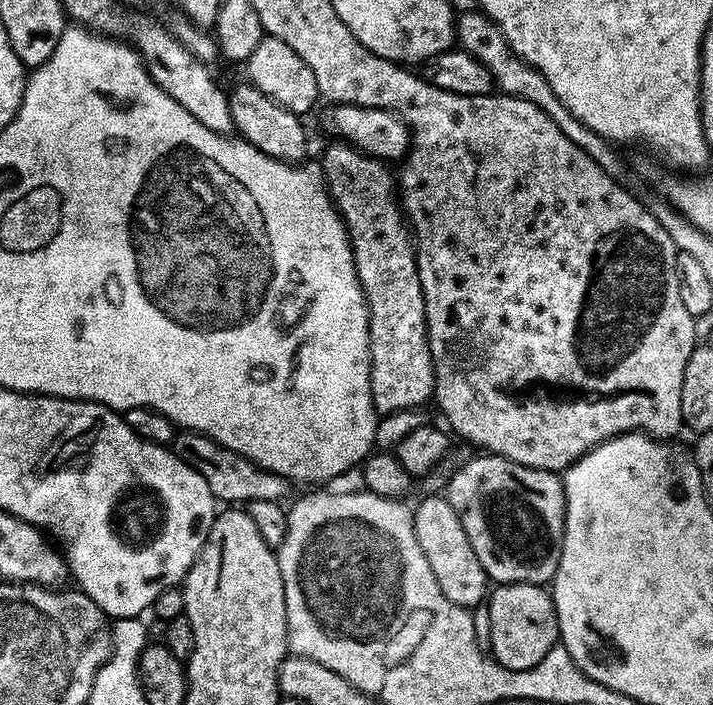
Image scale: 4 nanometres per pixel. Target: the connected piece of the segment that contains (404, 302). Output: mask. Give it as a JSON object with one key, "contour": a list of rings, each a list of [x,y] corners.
{"contour":[[[333,143],[333,148],[324,156],[322,175],[329,196],[342,213],[342,219],[352,241],[352,261],[364,289],[364,301],[368,304],[368,329],[370,330],[370,394],[377,413],[397,412],[420,408],[433,399],[436,390],[434,366],[428,345],[428,331],[424,317],[422,286],[418,282],[416,249],[410,229],[401,209],[388,199],[394,196],[394,176],[388,173],[389,165],[365,156],[363,152],[343,143]]]}

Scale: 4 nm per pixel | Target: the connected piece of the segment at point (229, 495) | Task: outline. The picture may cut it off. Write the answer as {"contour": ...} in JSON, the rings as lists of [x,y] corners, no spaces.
{"contour":[[[191,430],[179,431],[170,445],[171,451],[180,460],[186,462],[191,468],[206,479],[210,492],[218,502],[225,504],[247,504],[250,501],[281,501],[289,481],[280,475],[266,471],[257,466],[252,460],[222,447],[216,440],[210,439]]]}

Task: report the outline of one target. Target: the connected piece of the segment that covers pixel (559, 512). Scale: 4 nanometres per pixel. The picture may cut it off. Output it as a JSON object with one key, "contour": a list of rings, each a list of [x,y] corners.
{"contour":[[[476,454],[450,478],[446,499],[454,506],[489,581],[541,586],[551,582],[562,554],[566,507],[564,481],[557,473],[527,468],[505,456]]]}

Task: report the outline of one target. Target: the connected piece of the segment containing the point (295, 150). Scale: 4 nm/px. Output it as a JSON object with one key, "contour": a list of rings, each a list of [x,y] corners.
{"contour":[[[247,82],[236,84],[228,92],[230,118],[233,129],[245,140],[253,144],[262,154],[273,156],[285,162],[300,162],[308,148],[308,136],[304,133],[304,124],[297,113],[286,110],[278,102],[266,98],[258,86]]]}

